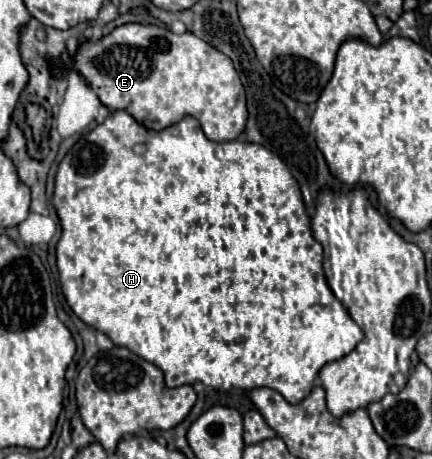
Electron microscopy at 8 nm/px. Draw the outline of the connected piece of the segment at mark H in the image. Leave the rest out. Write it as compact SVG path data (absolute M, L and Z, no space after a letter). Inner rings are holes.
M116 110L86 136L80 136L80 140L66 152L64 160L58 164L52 204L62 226L62 236L56 244L56 266L60 272L60 288L68 306L84 324L106 334L116 346L126 346L130 352L136 352L136 356L156 364L164 372L166 388L178 388L194 382L202 382L222 392L232 388L256 390L266 386L280 392L288 402L298 404L312 390L318 370L324 364L352 352L364 338L360 326L348 316L346 308L334 298L326 284L320 258L322 248L312 236L310 218L306 214L296 178L274 152L260 144L240 140L212 142L192 116L154 132L138 124L128 112ZM138 142L146 146L144 154L134 154L134 146Z

